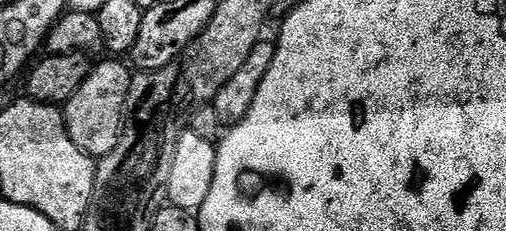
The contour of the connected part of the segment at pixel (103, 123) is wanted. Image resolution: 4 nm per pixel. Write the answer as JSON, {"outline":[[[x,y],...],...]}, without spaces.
{"outline":[[[108,57],[105,63],[100,63],[97,67],[95,64],[89,70],[86,81],[78,85],[78,89],[62,107],[70,141],[74,141],[78,149],[82,149],[97,161],[109,155],[120,140],[120,133],[124,126],[126,93],[130,93],[133,77],[133,72],[128,71],[129,64],[125,63],[119,58]]]}

